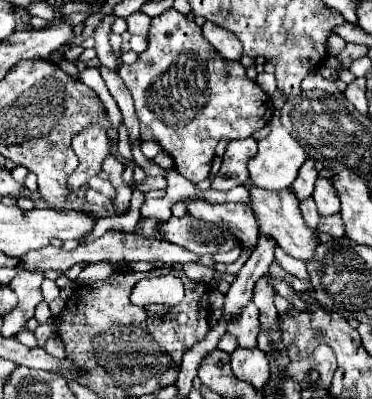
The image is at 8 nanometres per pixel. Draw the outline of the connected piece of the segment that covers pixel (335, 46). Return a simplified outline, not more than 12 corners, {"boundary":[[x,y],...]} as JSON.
{"boundary":[[338,34],[326,40],[328,54],[338,56],[344,50],[344,42]]}

